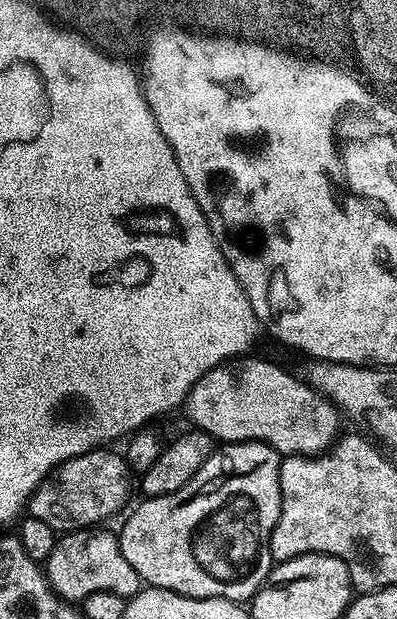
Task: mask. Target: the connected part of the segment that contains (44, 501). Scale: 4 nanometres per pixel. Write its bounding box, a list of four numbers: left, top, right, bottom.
[27,448,131,532]

